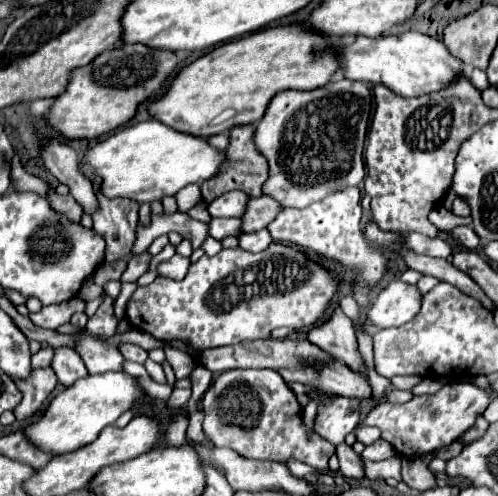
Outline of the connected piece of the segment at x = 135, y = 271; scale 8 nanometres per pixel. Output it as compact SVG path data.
M143 252L141 256L133 256L121 276L121 282L135 282L139 276L143 276L149 270L149 262L151 262L149 252Z

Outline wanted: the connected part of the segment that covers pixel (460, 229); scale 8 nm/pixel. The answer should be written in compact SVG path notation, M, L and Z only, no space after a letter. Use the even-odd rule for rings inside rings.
M457 226L451 230L453 232L453 240L463 244L467 250L475 250L479 246L479 236L473 232L473 228L469 226Z

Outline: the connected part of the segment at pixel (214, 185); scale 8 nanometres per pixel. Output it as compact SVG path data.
M245 124L241 128L229 130L229 146L225 150L225 160L229 160L229 166L225 164L225 172L221 172L221 176L213 176L213 180L205 180L205 184L201 184L201 196L207 204L231 190L241 190L251 198L257 198L263 194L261 184L267 180L269 168L267 168L267 160L257 152L253 144L253 130L255 130L253 124Z

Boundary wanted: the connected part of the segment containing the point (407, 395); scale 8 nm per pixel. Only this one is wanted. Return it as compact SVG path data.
M393 388L393 390L387 392L387 398L385 398L385 400L397 404L397 402L407 402L407 400L411 400L413 396L415 396L415 394L413 394L411 390L397 390L397 388Z

